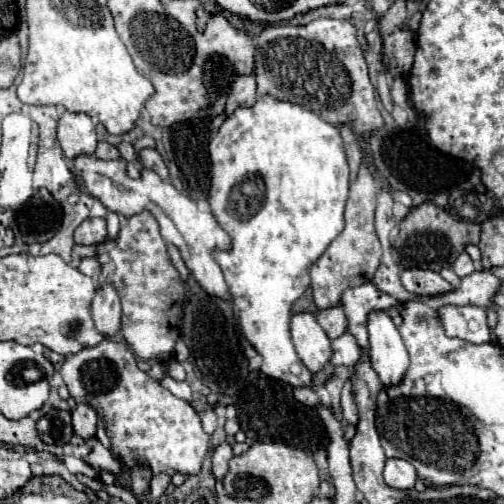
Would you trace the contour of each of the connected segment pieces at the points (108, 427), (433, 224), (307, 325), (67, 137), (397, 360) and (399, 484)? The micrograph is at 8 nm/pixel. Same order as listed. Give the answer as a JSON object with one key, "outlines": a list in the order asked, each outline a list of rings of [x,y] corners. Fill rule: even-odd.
{"outlines":[[[[104,339],[92,349],[68,355],[60,373],[76,403],[86,403],[98,413],[96,437],[114,457],[126,465],[144,461],[156,475],[200,473],[210,449],[210,435],[204,433],[198,413],[188,401],[174,397],[146,371],[140,371],[126,343]]],[[[424,203],[420,207],[416,207],[416,211],[412,211],[400,223],[400,231],[392,245],[398,251],[400,265],[404,269],[416,267],[416,269],[442,271],[444,267],[450,267],[456,261],[456,257],[464,251],[464,247],[468,243],[476,245],[480,241],[480,233],[482,233],[482,227],[478,223],[454,219],[448,211],[444,211],[432,203]]],[[[294,313],[290,321],[292,343],[302,359],[302,363],[312,371],[318,373],[320,367],[330,359],[330,339],[326,337],[324,329],[318,325],[312,313]]],[[[64,111],[58,119],[58,141],[68,159],[78,157],[80,153],[94,153],[96,125],[86,113]]],[[[370,311],[368,331],[372,367],[384,385],[396,385],[408,369],[408,351],[396,325],[386,311]]],[[[388,459],[386,467],[384,467],[384,481],[400,491],[406,489],[414,489],[416,483],[416,469],[404,461],[404,459]]]]}

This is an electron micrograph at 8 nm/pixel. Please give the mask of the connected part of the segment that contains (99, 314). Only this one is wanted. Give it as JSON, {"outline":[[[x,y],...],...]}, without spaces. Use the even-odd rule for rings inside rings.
{"outline":[[[108,283],[96,285],[96,295],[92,299],[92,319],[96,323],[96,329],[104,337],[112,337],[120,329],[120,317],[122,305],[118,291]]]}

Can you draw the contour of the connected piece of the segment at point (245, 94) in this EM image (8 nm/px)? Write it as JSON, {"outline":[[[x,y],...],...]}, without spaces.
{"outline":[[[238,75],[226,99],[226,113],[232,115],[238,107],[252,107],[256,103],[256,75]]]}

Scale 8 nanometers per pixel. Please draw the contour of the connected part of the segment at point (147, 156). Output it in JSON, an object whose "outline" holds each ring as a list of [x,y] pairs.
{"outline":[[[146,147],[146,149],[138,151],[138,159],[146,169],[152,169],[154,173],[158,173],[164,179],[168,177],[168,169],[166,169],[166,165],[164,165],[164,161],[162,161],[162,157],[160,157],[160,153],[156,149]]]}

